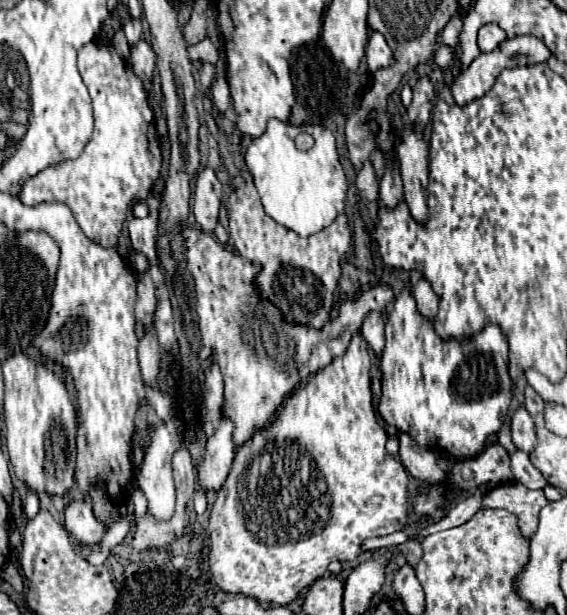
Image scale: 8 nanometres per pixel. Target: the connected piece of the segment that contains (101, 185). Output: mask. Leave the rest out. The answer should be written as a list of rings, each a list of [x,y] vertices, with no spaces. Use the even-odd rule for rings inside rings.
[[[85,44],[79,52],[79,72],[89,88],[97,114],[93,136],[79,158],[49,166],[29,178],[19,192],[19,200],[27,206],[63,202],[91,242],[103,248],[115,248],[129,202],[133,198],[147,198],[153,182],[159,178],[161,150],[153,110],[141,80],[133,74],[129,64],[115,54],[111,44]]]

